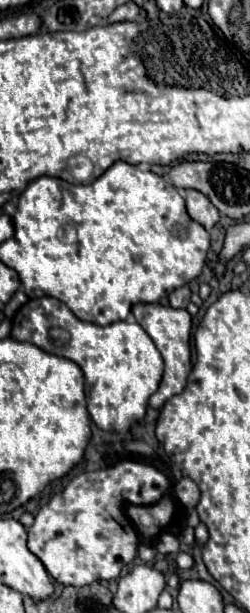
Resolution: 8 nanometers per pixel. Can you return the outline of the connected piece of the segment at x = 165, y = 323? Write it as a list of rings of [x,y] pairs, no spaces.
[[[135,303],[131,311],[133,311],[137,323],[153,339],[155,347],[159,349],[159,353],[165,361],[165,371],[163,371],[163,379],[159,383],[159,389],[149,399],[149,405],[159,409],[159,407],[163,407],[163,403],[169,397],[181,393],[181,389],[185,387],[187,375],[191,371],[191,349],[189,349],[191,315],[187,313],[187,309],[173,309],[173,307],[167,307],[167,305],[161,305],[161,303]]]

